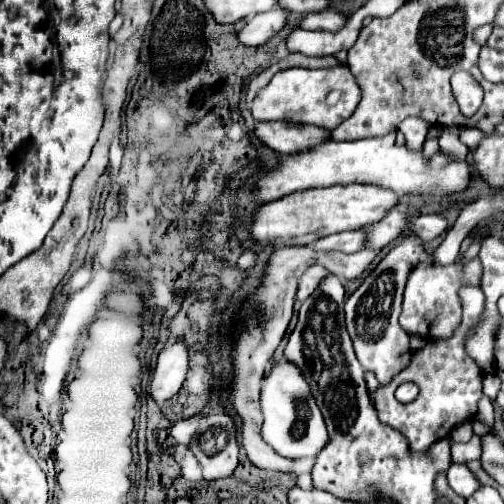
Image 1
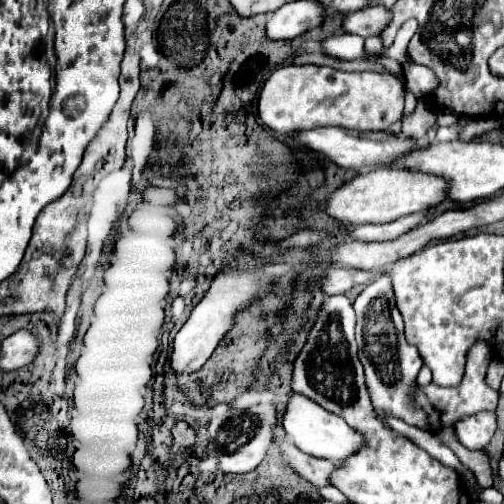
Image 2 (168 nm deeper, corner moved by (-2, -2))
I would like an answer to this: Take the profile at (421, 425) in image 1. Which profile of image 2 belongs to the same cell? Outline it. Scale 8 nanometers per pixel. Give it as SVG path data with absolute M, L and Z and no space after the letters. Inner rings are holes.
M477 343L477 347L473 351L469 351L469 365L467 365L467 371L465 371L465 379L461 381L459 387L439 387L435 383L431 383L427 387L417 385L415 401L417 401L419 407L423 407L427 411L431 431L455 425L457 419L461 419L461 415L473 415L473 413L479 413L479 411L495 411L497 409L499 391L491 389L485 383L485 373L487 373L489 363L491 363L489 347L485 347L485 343Z

